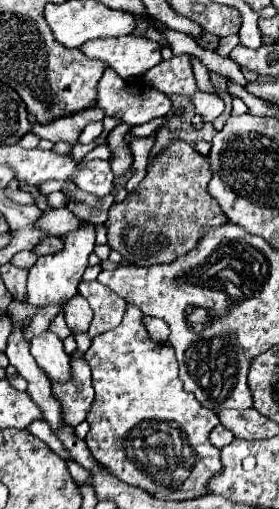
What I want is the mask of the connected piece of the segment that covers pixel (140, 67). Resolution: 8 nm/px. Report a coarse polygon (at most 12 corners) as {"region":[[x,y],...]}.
{"region":[[144,36],[98,38],[84,54],[120,78],[162,62],[162,46]]}

